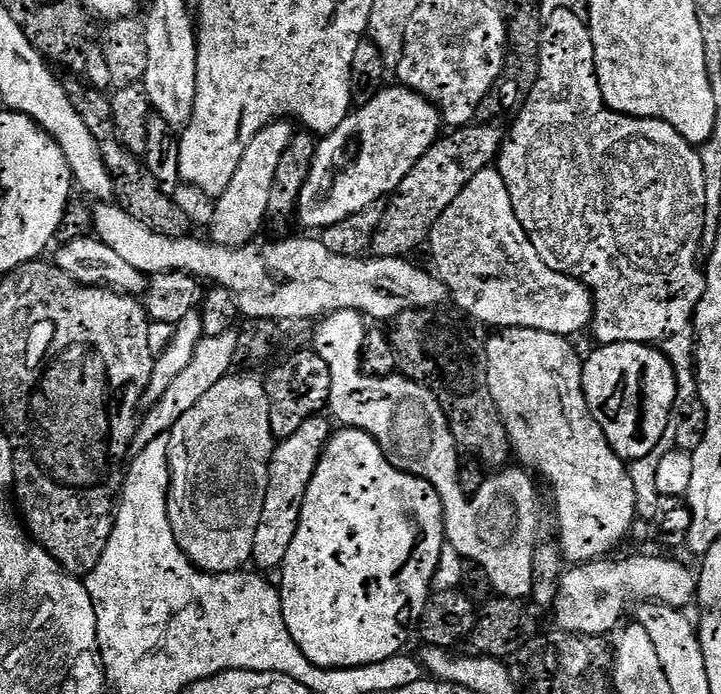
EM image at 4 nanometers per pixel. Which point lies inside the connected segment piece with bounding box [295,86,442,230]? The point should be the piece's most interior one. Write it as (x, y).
(363, 161)

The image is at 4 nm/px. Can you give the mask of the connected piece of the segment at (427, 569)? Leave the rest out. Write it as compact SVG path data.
M341 427L339 430L333 431L332 437L328 439L328 445L324 447L322 458L316 467L314 478L308 483L306 490L306 498L302 502L302 518L298 522L298 530L294 534L294 542L290 542L290 554L286 554L282 565L282 573L284 577L278 580L278 591L280 601L282 602L282 614L286 618L286 630L290 630L290 638L298 646L298 650L302 650L302 654L308 659L309 664L318 666L319 668L361 668L362 666L370 666L374 662L382 662L391 656L399 656L405 651L404 648L408 644L408 635L413 635L414 629L420 623L420 615L424 613L424 607L428 605L428 597L432 592L432 579L434 578L434 570L440 561L440 555L444 549L446 537L444 534L444 511L442 510L442 502L438 498L438 490L434 490L434 486L430 486L430 482L426 482L417 476L406 474L402 470L398 470L386 458L386 454L382 454L382 450L378 446L378 442L374 442L374 438L370 438L370 434L366 434L357 428Z

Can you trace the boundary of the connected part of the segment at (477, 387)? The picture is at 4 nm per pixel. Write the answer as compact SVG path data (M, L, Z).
M415 308L398 314L390 324L390 343L396 352L396 362L399 371L410 380L424 384L440 400L440 404L448 413L448 425L454 434L457 445L461 449L468 448L469 457L492 470L500 470L513 459L514 449L506 426L498 414L498 406L490 394L488 385L488 357L483 343L476 341L476 336L468 328L463 328L452 316L447 316L444 310L435 308Z

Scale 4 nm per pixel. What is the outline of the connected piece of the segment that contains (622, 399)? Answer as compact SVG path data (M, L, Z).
M605 344L595 349L583 361L584 393L590 406L590 414L602 426L602 434L610 442L620 459L631 462L646 457L661 441L668 421L677 407L675 372L670 361L659 347L646 344Z

